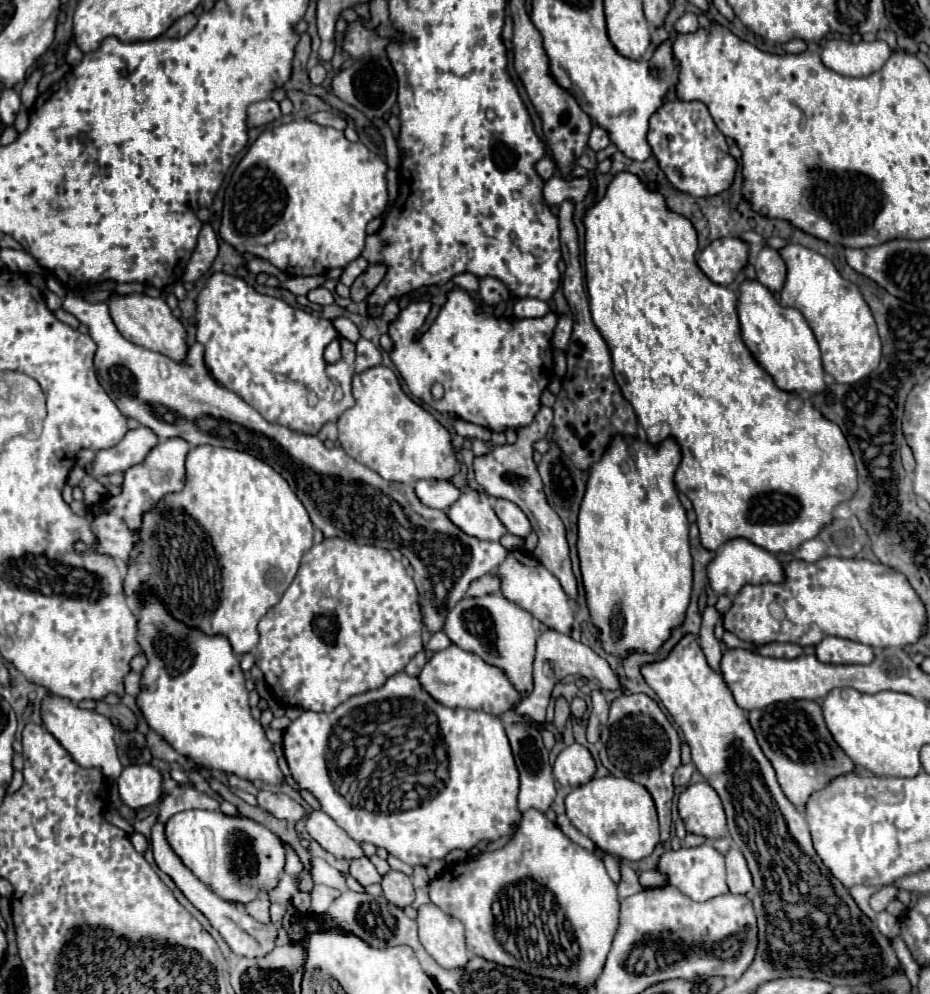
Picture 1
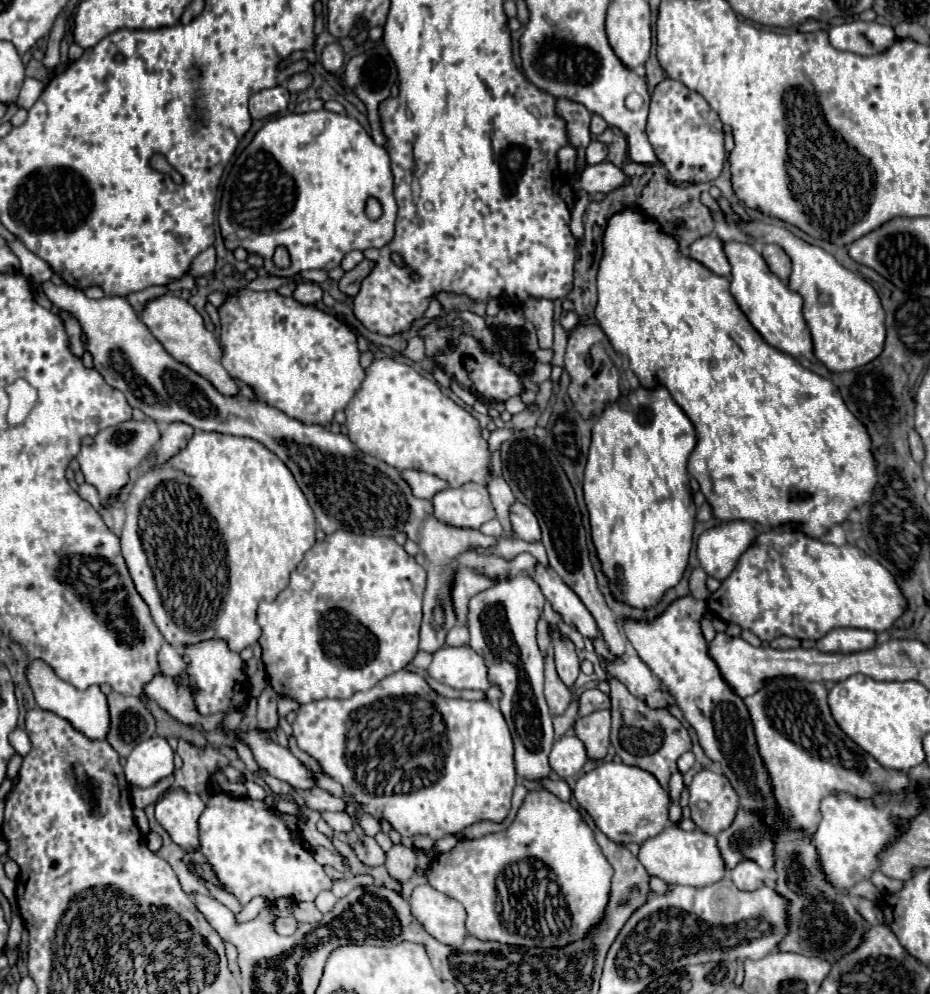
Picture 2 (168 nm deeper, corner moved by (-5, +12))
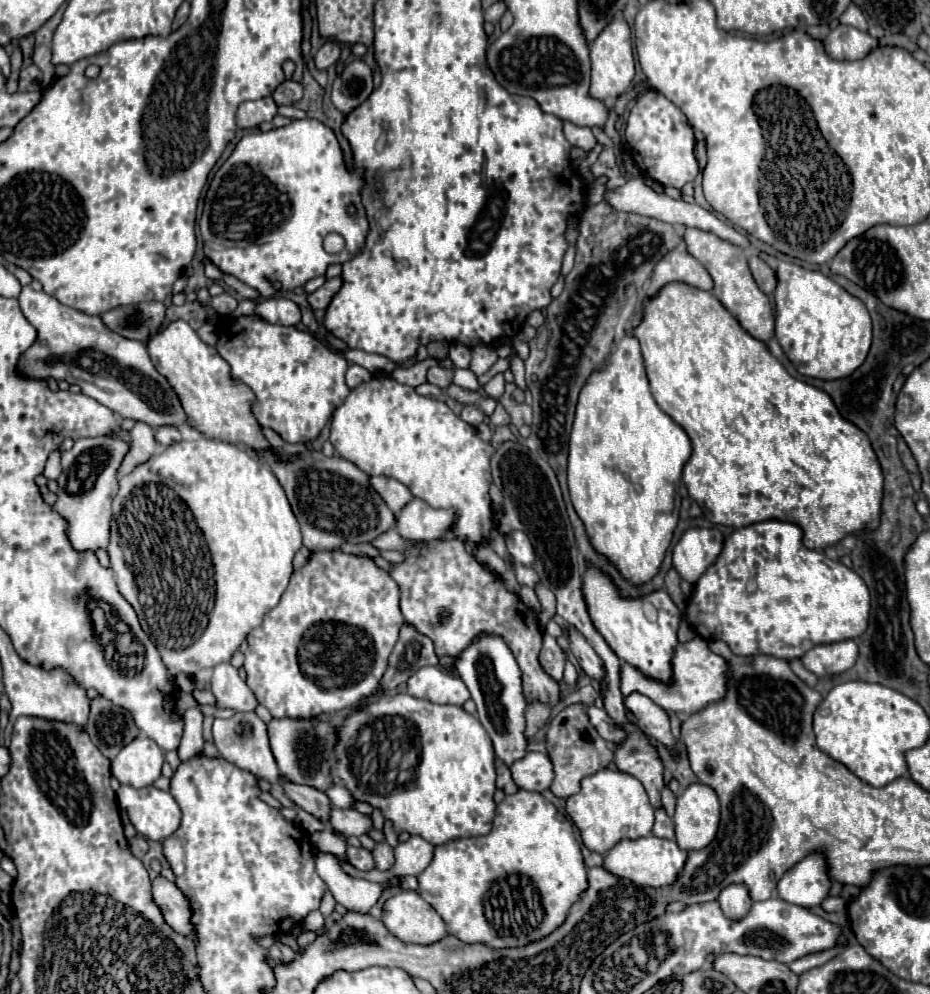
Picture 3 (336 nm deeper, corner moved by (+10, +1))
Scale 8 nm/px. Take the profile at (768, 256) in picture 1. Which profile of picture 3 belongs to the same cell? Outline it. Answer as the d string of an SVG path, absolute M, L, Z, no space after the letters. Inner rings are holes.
M751 256L749 258L749 268L753 272L753 278L757 282L757 286L767 294L771 296L775 292L775 272L769 268L769 264L765 260L761 260L759 256Z

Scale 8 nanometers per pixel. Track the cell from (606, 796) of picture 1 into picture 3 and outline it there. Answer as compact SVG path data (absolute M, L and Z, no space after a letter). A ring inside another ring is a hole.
M609 768L581 780L581 792L567 798L567 814L579 828L583 844L599 854L609 852L619 840L649 836L653 828L653 808L643 784L627 772Z

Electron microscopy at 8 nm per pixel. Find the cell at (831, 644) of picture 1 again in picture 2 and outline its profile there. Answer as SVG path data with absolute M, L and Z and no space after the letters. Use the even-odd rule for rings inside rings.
M832 629L816 643L824 653L856 653L872 649L874 645L876 635L866 629Z

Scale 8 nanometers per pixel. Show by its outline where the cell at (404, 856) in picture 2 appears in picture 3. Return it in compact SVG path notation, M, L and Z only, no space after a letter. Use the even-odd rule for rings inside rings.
M377 842L377 844L375 844L375 848L373 848L373 858L375 858L379 870L389 870L389 868L395 864L393 848L391 848L387 842Z

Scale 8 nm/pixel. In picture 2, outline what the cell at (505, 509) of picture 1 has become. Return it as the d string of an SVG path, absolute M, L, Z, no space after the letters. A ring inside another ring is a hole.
M514 501L510 505L510 521L516 531L516 535L524 541L538 541L540 539L540 525L536 515L520 501Z

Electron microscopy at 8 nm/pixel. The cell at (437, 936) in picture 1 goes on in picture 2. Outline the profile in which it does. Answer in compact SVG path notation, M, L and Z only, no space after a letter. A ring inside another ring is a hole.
M426 883L414 889L410 907L412 915L434 939L444 945L452 945L454 949L464 943L466 911L456 899L450 899Z

